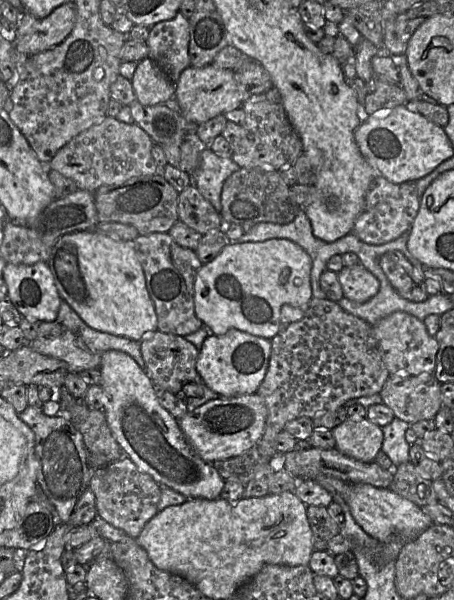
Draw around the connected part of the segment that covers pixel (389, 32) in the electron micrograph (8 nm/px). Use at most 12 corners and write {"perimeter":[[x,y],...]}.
{"perimeter":[[395,18],[384,29],[386,53],[404,55],[412,34],[427,18]]}

